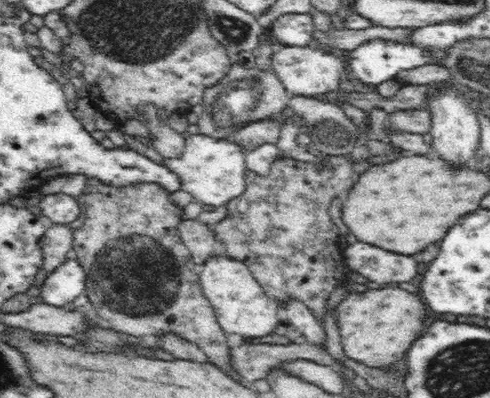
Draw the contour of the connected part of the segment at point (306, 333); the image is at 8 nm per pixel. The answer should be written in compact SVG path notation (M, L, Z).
M292 300L286 302L283 308L287 315L286 321L300 330L302 340L324 347L327 341L324 328L304 302Z

